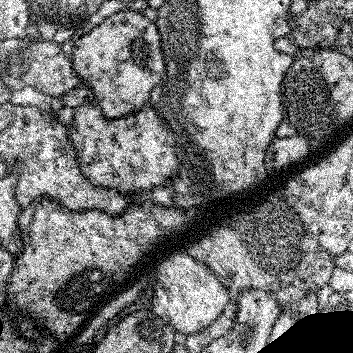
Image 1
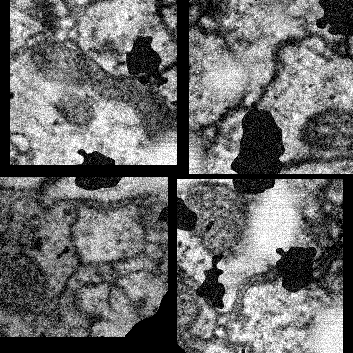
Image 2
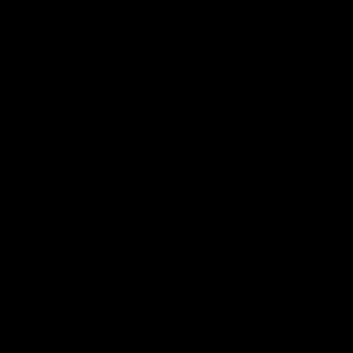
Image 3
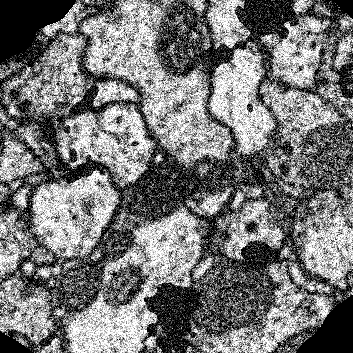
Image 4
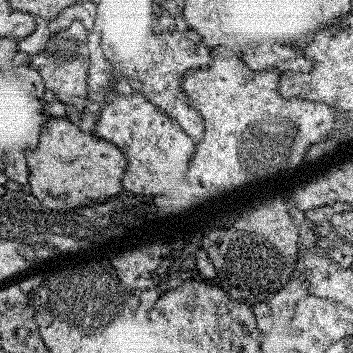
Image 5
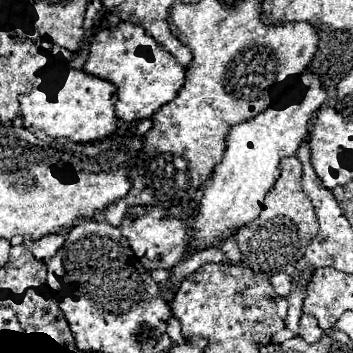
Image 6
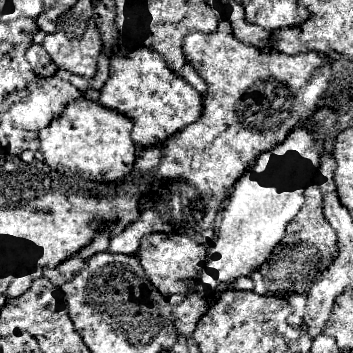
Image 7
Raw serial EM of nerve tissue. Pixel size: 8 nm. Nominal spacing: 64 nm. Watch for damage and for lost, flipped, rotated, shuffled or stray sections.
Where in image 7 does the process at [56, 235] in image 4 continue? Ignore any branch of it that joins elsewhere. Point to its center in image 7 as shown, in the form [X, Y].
[89, 141]

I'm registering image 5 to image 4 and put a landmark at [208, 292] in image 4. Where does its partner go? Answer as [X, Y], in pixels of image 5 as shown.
[76, 274]

